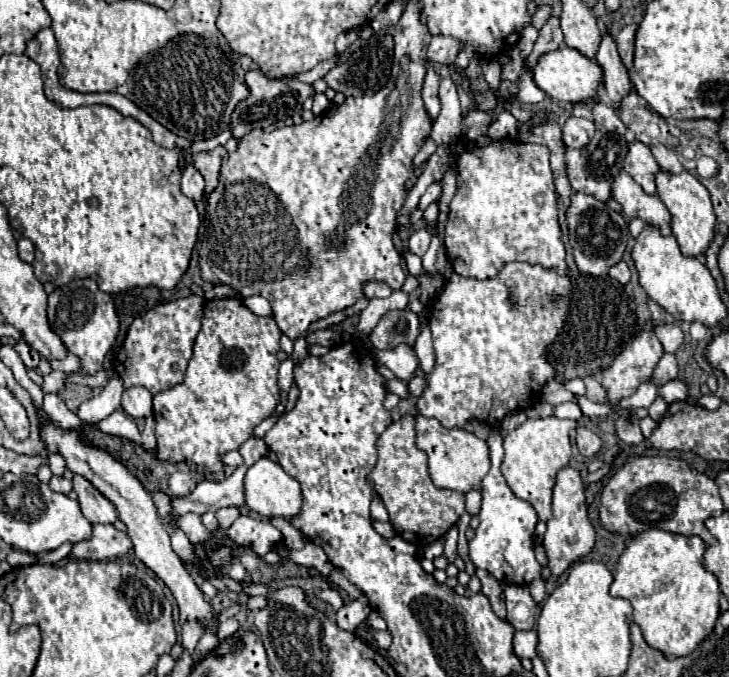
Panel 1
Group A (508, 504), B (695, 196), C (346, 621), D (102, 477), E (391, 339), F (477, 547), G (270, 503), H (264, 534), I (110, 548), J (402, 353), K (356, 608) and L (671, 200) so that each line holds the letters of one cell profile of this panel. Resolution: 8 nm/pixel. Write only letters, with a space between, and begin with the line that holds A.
A F
B L
C K
D
E
G
H
I
J

